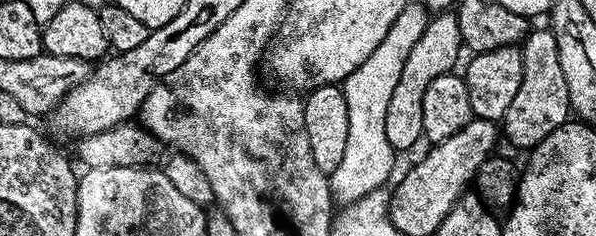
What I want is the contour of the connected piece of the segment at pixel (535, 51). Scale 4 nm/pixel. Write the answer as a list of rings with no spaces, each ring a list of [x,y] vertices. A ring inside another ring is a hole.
[[[529,29],[527,38],[519,47],[522,84],[518,84],[518,92],[502,119],[503,137],[524,152],[539,146],[546,136],[550,136],[550,132],[565,125],[570,118],[566,80],[562,76],[562,63],[558,60],[558,40],[554,40],[551,29],[543,29]]]

